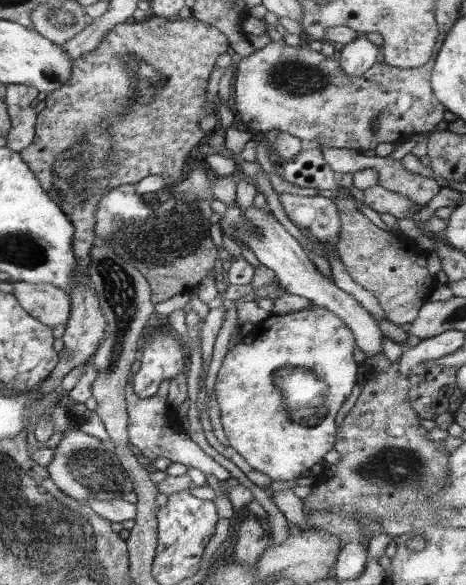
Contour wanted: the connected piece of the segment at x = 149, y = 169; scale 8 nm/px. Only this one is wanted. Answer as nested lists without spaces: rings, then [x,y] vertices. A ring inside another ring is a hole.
[[[160,17],[142,23],[126,21],[124,25],[114,25],[96,49],[76,57],[72,77],[64,87],[46,93],[44,109],[36,115],[34,141],[18,153],[32,169],[32,175],[40,179],[44,191],[48,191],[64,209],[64,215],[72,219],[72,227],[76,227],[74,253],[84,271],[90,263],[90,249],[96,243],[94,215],[104,193],[120,185],[138,185],[150,175],[160,177],[164,189],[180,185],[188,153],[202,137],[196,117],[204,103],[208,75],[214,69],[216,57],[228,49],[228,37],[222,31],[194,17],[186,21],[166,21]],[[126,95],[132,95],[132,101],[126,101]]]

